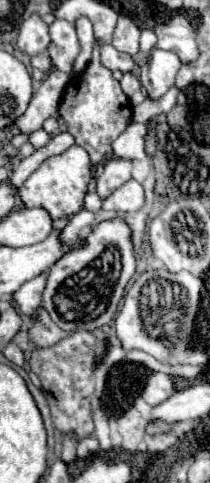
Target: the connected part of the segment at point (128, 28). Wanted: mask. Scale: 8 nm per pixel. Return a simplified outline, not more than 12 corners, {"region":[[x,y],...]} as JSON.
{"region":[[119,16],[113,46],[135,56],[139,28],[127,16]]}

